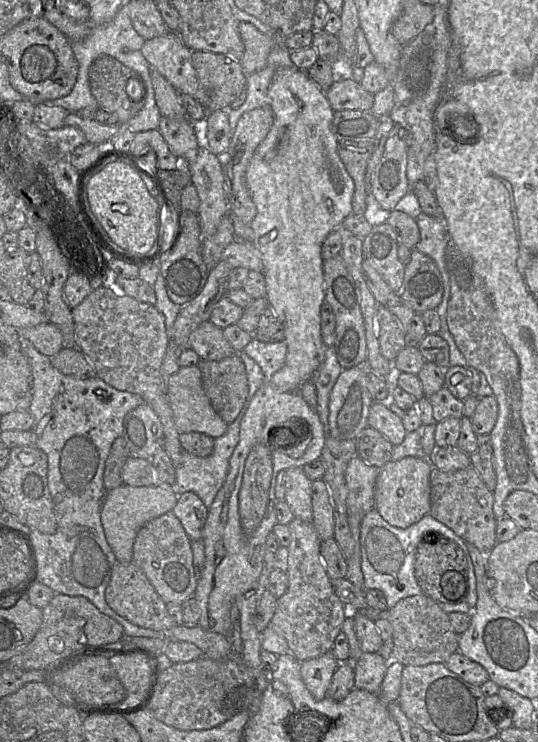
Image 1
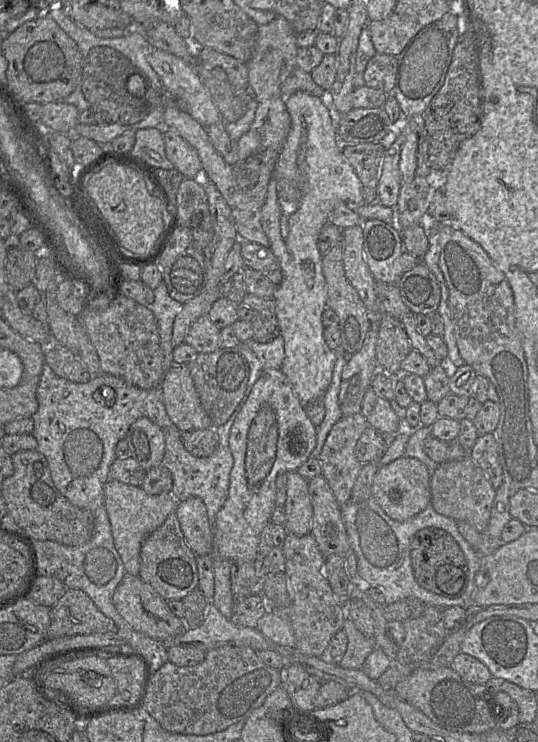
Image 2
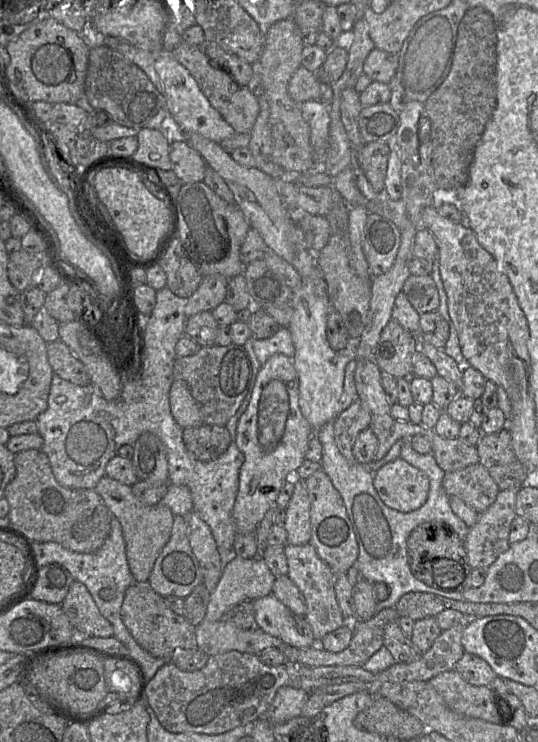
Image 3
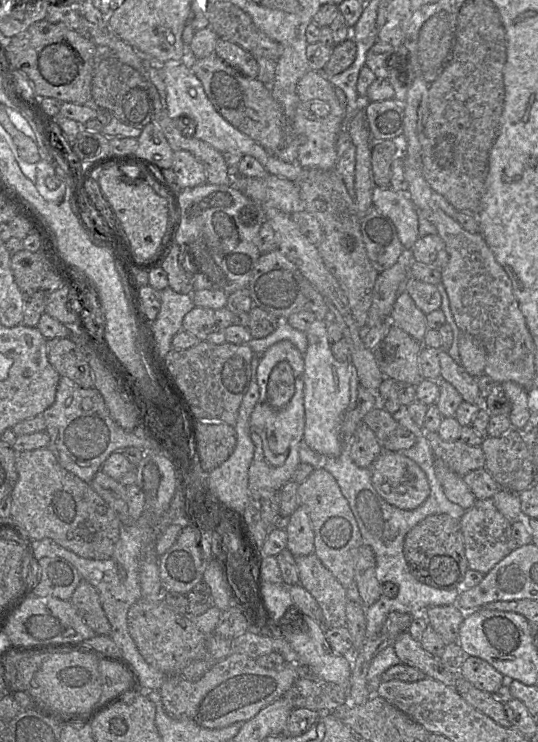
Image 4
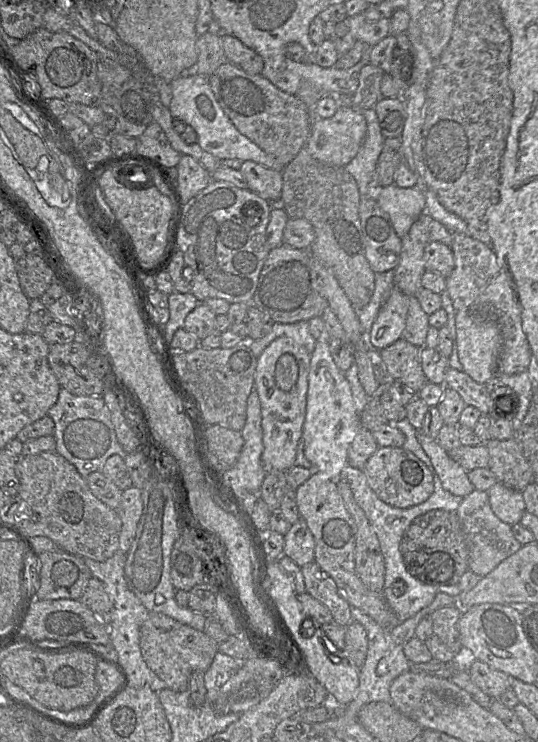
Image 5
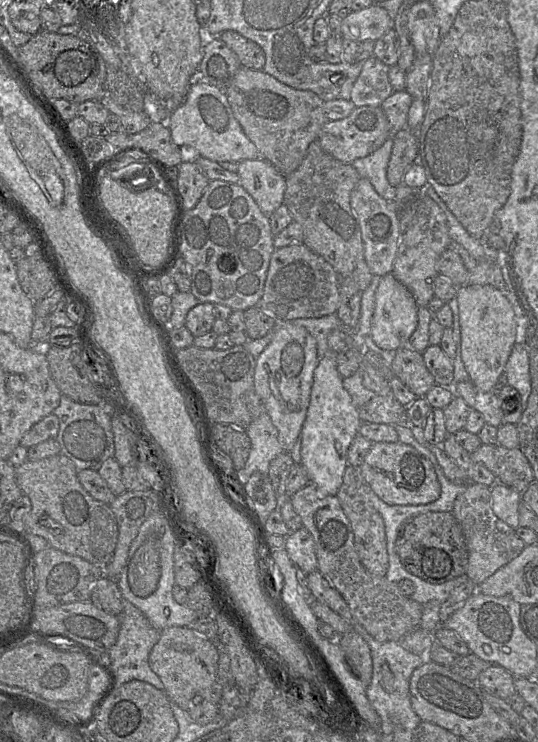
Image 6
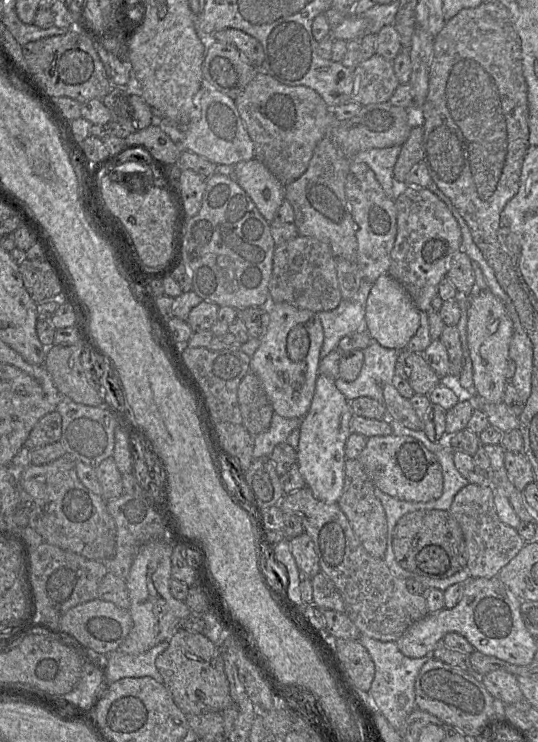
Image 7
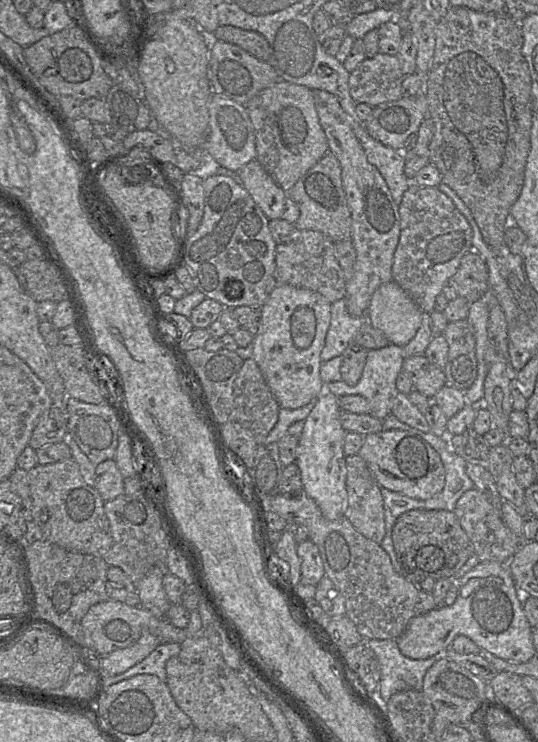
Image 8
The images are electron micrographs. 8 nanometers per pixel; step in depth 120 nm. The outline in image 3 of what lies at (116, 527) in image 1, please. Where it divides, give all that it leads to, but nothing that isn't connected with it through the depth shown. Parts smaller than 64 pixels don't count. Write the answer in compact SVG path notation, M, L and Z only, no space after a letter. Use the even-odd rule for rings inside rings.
M106 475L98 482L95 491L101 496L112 516L121 524L127 562L134 581L147 582L157 556L170 538L175 516L161 503L153 506L142 504L133 494L131 486Z

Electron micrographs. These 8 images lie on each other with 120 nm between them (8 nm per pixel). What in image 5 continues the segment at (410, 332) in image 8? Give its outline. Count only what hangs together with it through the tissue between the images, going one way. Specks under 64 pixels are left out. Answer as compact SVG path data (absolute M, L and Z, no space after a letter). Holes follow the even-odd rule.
M397 287L391 291L370 330L370 344L383 349L402 337L406 325L409 296Z

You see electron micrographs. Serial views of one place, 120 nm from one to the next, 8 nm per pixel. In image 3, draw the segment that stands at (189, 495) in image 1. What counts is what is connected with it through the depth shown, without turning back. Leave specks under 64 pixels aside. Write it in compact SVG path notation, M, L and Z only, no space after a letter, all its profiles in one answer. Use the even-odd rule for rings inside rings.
M192 511L185 517L190 546L202 570L202 583L211 592L223 570L216 542L209 526L197 512Z

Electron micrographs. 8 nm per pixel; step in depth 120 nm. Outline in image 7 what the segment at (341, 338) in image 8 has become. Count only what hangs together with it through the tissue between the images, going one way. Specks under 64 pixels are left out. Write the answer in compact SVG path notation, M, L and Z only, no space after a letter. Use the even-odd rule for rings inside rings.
M363 280L353 298L342 299L333 310L317 312L324 332L320 359L338 349L338 343L345 335L366 330L366 304L372 285Z

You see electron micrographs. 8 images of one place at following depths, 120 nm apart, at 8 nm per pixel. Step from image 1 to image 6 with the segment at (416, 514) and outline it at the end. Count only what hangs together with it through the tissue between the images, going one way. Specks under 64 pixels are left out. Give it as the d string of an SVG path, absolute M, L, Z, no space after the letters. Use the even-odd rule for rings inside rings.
M400 441L373 442L360 471L375 494L387 504L422 505L440 496L441 487L433 464L414 447Z

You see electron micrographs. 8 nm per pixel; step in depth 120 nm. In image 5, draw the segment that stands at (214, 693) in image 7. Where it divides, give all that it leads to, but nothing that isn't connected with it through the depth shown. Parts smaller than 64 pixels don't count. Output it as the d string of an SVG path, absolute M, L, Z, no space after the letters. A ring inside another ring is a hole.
M149 612L149 617L140 628L140 649L147 666L173 691L186 691L190 675L194 671L206 671L218 652L218 644L203 631L198 631L163 613Z

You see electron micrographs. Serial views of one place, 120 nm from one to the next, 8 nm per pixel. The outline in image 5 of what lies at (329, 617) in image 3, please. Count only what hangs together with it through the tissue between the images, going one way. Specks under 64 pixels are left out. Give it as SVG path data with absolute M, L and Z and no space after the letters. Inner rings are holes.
M315 561L302 566L301 570L306 592L329 609L333 622L347 626L352 621L351 606L335 581L327 576Z

